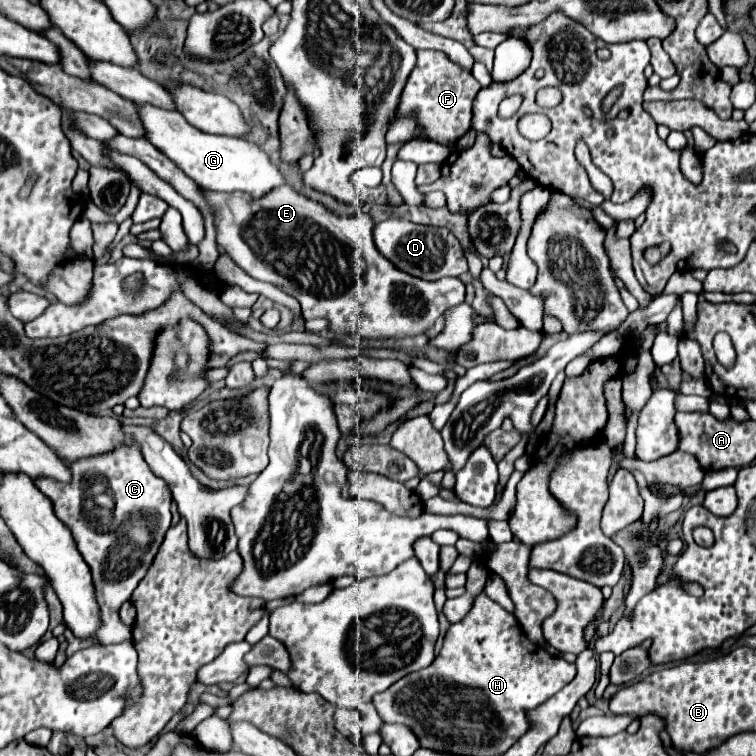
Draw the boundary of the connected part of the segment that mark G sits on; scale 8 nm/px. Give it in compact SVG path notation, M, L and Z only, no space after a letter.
M136 104L144 138L158 148L164 156L168 156L186 176L190 176L198 186L216 190L216 192L248 192L254 198L264 196L272 188L284 184L282 174L278 168L256 148L256 144L234 138L234 136L222 136L222 134L208 134L184 120L180 112L156 108L152 104Z

